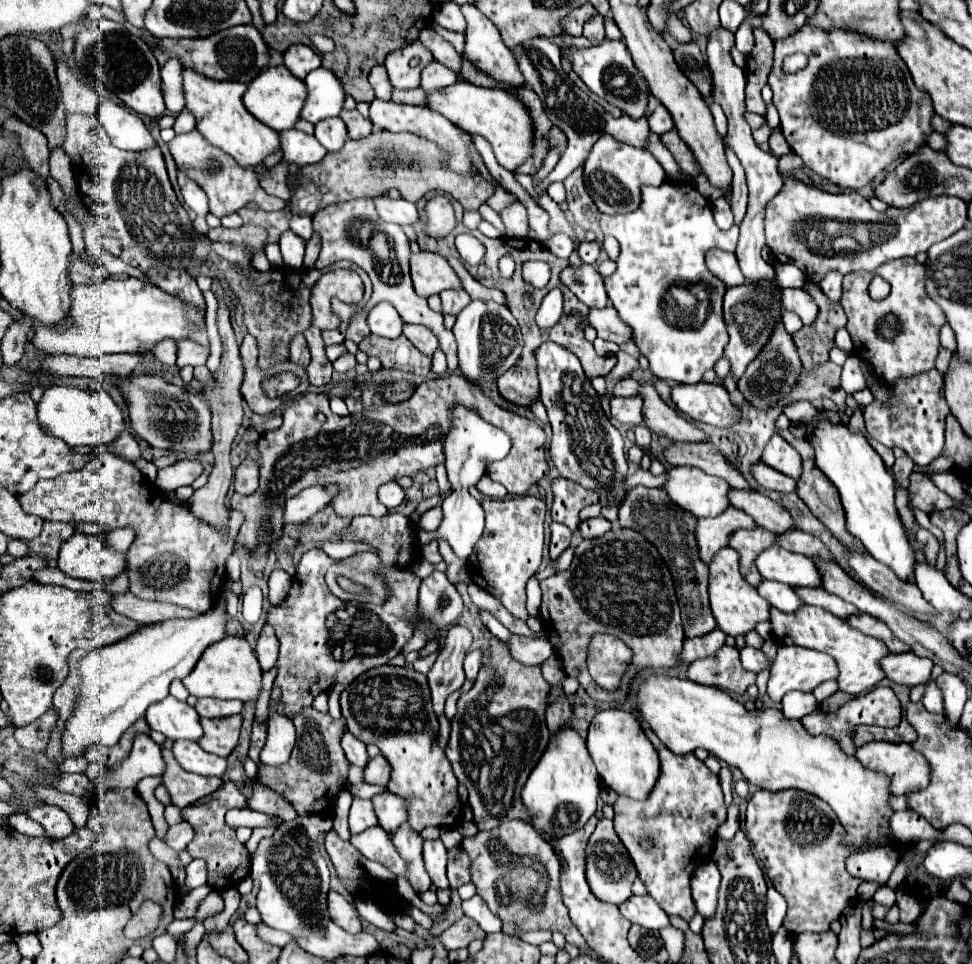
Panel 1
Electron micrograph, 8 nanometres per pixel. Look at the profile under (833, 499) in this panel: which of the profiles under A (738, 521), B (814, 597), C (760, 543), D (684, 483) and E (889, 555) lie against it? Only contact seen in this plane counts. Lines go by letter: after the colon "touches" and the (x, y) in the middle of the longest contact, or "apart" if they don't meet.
A: apart
B: apart
C: apart
D: apart
E: touches (837, 491)

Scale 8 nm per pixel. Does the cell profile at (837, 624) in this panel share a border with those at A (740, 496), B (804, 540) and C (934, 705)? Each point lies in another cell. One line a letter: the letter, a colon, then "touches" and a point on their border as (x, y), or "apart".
A: apart
B: apart
C: apart

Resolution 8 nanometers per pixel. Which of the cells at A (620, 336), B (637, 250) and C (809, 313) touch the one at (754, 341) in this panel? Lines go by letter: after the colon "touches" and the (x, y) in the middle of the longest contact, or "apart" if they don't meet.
A: apart
B: touches (725, 322)
C: touches (782, 299)

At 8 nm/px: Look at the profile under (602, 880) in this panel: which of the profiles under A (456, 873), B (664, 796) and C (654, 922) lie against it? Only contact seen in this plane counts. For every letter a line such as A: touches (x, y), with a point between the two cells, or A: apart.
A: apart
B: touches (626, 848)
C: touches (624, 901)

